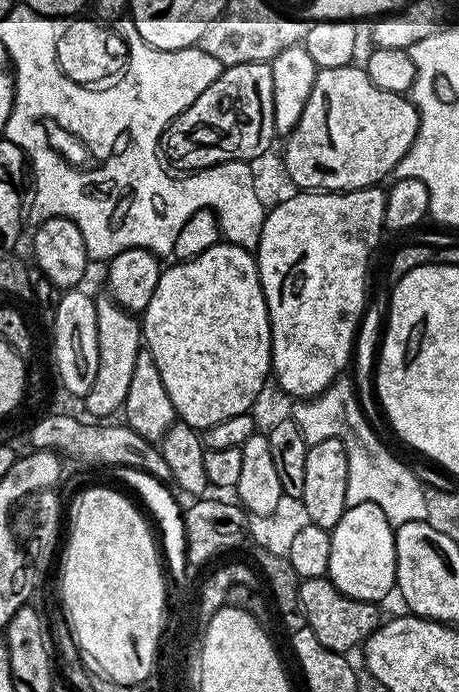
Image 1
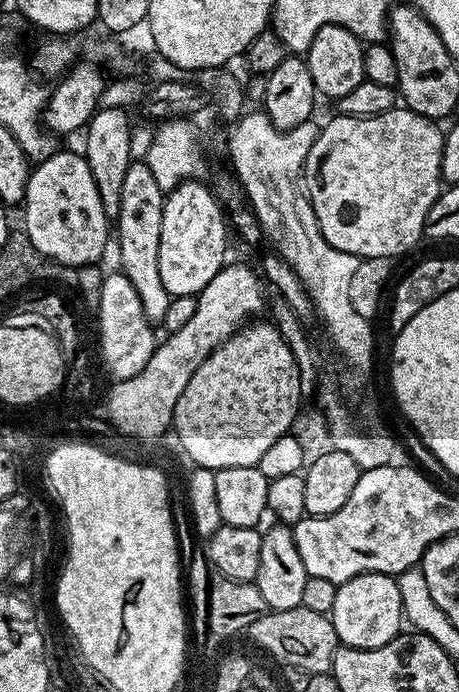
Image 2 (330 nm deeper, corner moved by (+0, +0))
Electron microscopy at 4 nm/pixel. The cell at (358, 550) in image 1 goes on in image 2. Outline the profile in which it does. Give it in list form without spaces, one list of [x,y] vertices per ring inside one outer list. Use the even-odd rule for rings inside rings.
[[[360,573],[337,587],[330,613],[337,641],[345,648],[377,648],[386,646],[401,635],[404,616],[402,598],[395,575]]]

